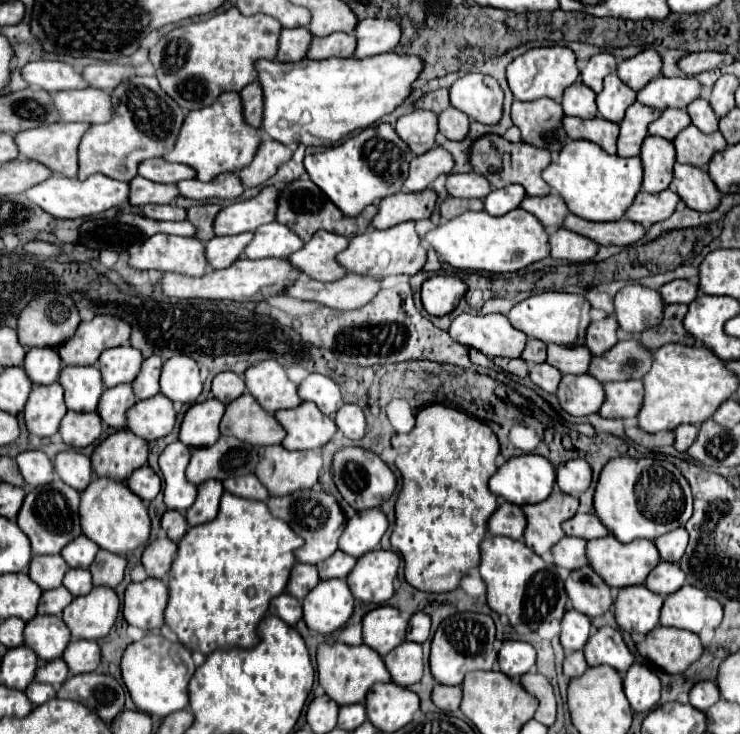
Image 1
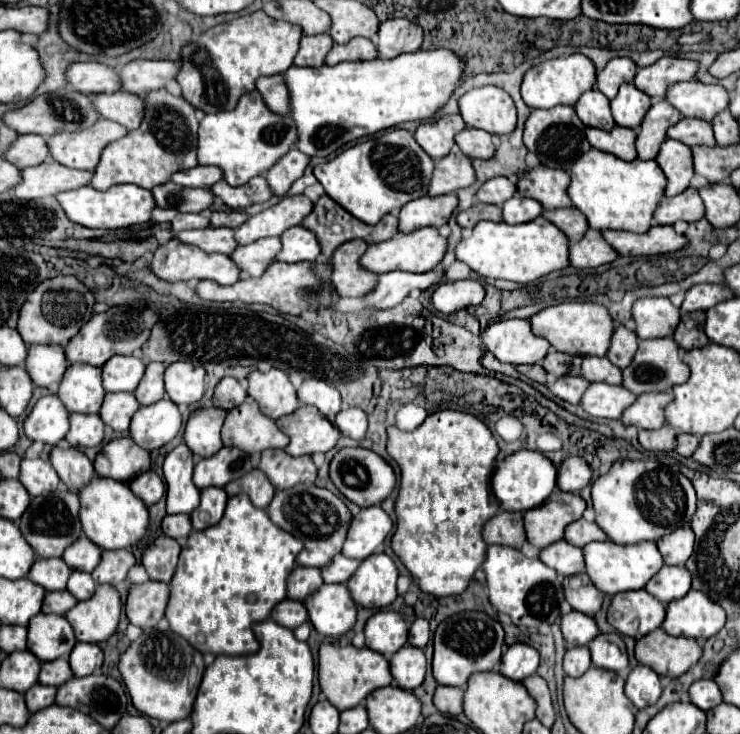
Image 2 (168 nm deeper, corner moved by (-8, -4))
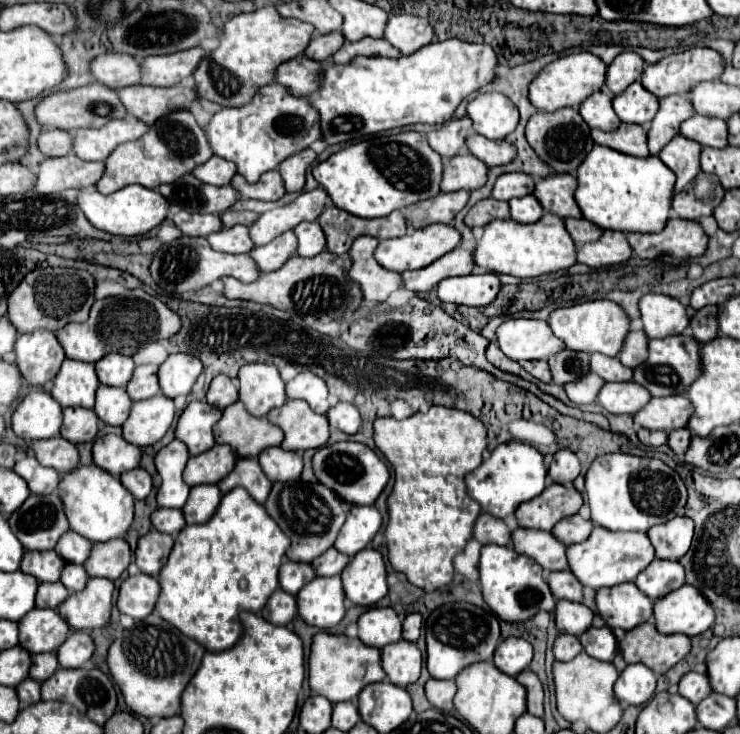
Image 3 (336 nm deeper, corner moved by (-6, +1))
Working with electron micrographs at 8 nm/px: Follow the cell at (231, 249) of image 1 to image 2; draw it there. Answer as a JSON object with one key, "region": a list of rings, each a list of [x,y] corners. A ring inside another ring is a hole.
{"region":[[[269,237],[269,239],[259,239],[257,243],[245,247],[237,247],[231,259],[241,267],[243,275],[261,277],[267,271],[267,267],[275,261],[279,251],[281,251],[281,239]]]}

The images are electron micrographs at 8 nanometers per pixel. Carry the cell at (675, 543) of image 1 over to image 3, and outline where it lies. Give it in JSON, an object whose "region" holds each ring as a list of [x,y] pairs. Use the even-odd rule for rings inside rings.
{"region":[[[683,516],[683,518],[673,518],[671,522],[653,526],[647,532],[653,548],[655,548],[655,556],[663,558],[663,560],[679,560],[691,546],[693,540],[693,522],[691,518]]]}

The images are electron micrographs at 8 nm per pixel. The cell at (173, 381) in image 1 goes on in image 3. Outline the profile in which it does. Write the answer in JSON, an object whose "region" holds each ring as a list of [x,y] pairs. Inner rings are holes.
{"region":[[[171,354],[159,366],[159,386],[167,398],[189,394],[197,382],[203,364],[191,354]]]}

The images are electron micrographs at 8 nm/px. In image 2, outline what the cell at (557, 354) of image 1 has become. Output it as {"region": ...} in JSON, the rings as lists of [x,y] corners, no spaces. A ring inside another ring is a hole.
{"region":[[[585,357],[583,359],[583,377],[587,381],[603,381],[611,385],[621,385],[621,369],[615,367],[607,357]]]}

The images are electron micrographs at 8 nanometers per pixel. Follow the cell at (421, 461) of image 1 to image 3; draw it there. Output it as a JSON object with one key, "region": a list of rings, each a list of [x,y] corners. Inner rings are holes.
{"region":[[[431,406],[425,414],[423,412],[417,412],[405,420],[395,420],[391,416],[385,416],[385,418],[377,418],[375,420],[375,444],[377,448],[385,454],[385,458],[393,464],[395,468],[395,486],[393,486],[393,492],[391,496],[387,498],[387,506],[389,506],[389,524],[385,528],[385,538],[387,538],[387,546],[389,546],[389,562],[391,566],[397,570],[397,572],[403,572],[407,576],[407,580],[423,590],[437,590],[437,588],[443,588],[443,586],[449,586],[453,582],[453,576],[455,576],[455,566],[453,566],[453,558],[463,552],[465,544],[473,538],[473,524],[477,520],[477,516],[481,514],[481,506],[467,494],[467,486],[465,486],[465,476],[469,472],[473,472],[475,468],[481,466],[481,456],[487,448],[487,428],[483,422],[479,422],[475,416],[471,416],[469,412],[461,412],[461,410],[455,410],[455,408],[445,408],[445,406]]]}

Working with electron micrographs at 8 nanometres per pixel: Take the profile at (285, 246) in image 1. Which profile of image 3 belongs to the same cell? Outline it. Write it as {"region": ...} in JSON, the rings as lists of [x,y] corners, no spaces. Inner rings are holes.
{"region":[[[301,222],[299,226],[293,228],[293,232],[299,240],[297,244],[299,256],[317,256],[319,252],[325,250],[325,236],[317,222]]]}

